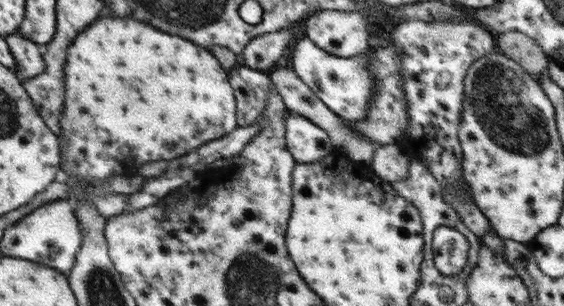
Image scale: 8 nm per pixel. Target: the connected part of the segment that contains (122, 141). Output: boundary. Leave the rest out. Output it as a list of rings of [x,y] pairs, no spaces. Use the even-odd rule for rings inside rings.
[[[108,17],[108,19],[100,19],[94,25],[90,25],[90,29],[82,31],[82,37],[78,37],[78,41],[74,41],[74,45],[70,45],[70,53],[65,59],[65,111],[61,113],[62,131],[61,137],[62,153],[60,154],[60,172],[64,176],[69,173],[71,177],[79,179],[79,181],[105,181],[106,177],[126,177],[127,175],[138,174],[144,163],[153,163],[160,159],[176,159],[180,155],[185,156],[190,151],[197,150],[212,140],[217,140],[222,136],[233,132],[237,126],[238,101],[236,95],[230,85],[230,70],[220,67],[218,59],[208,53],[206,49],[194,45],[192,41],[186,41],[182,37],[176,35],[168,35],[162,33],[150,25],[144,25],[140,21],[134,19],[120,19],[120,17]]]

